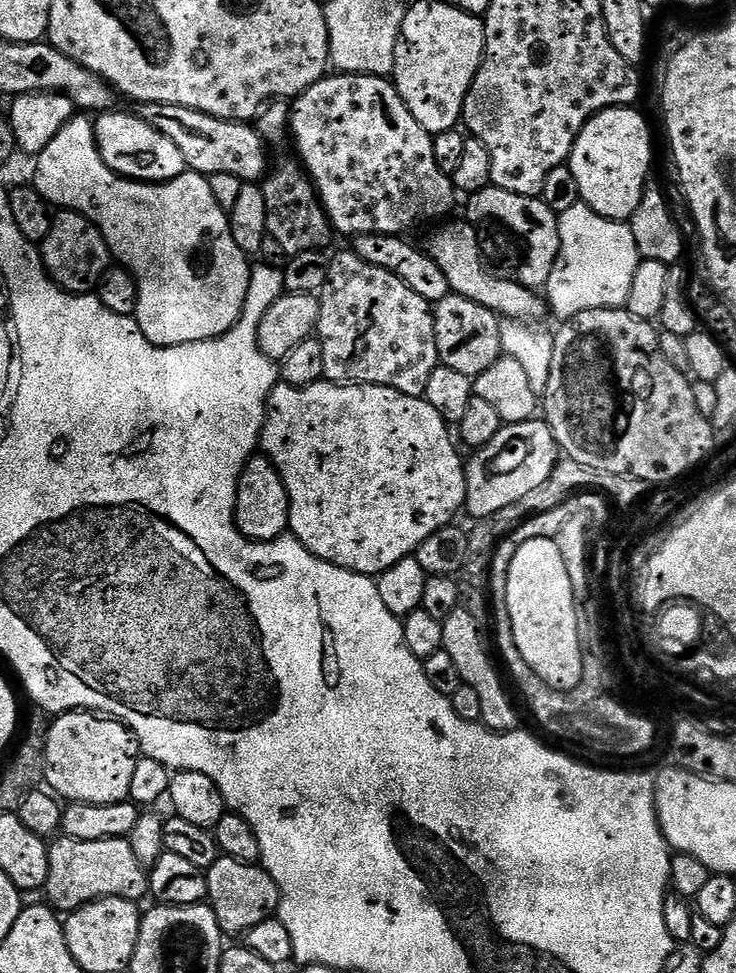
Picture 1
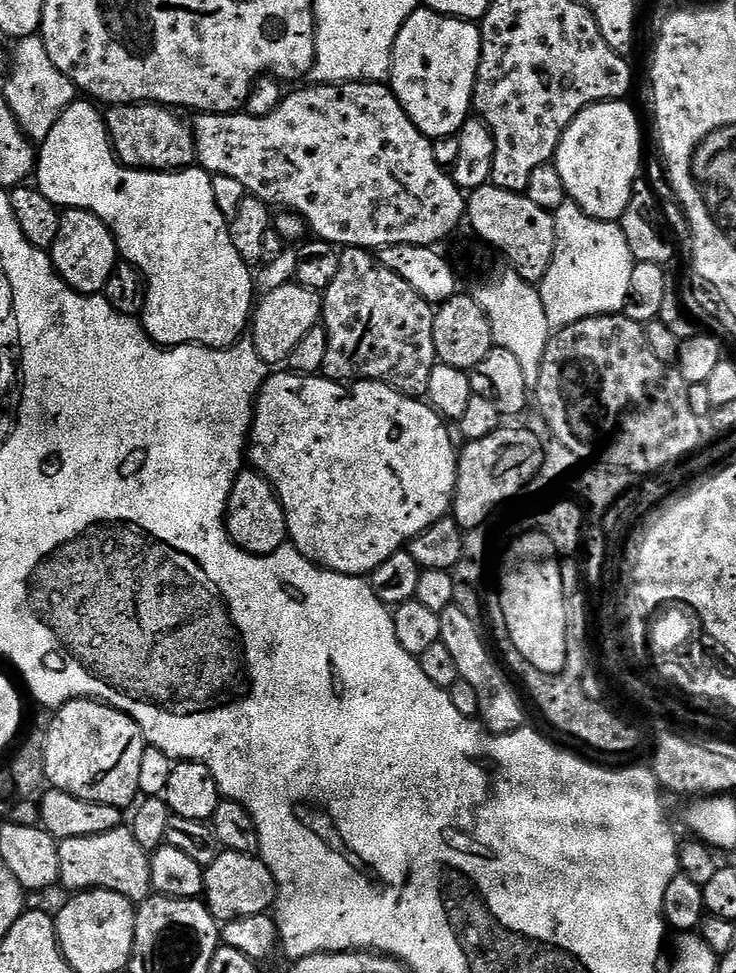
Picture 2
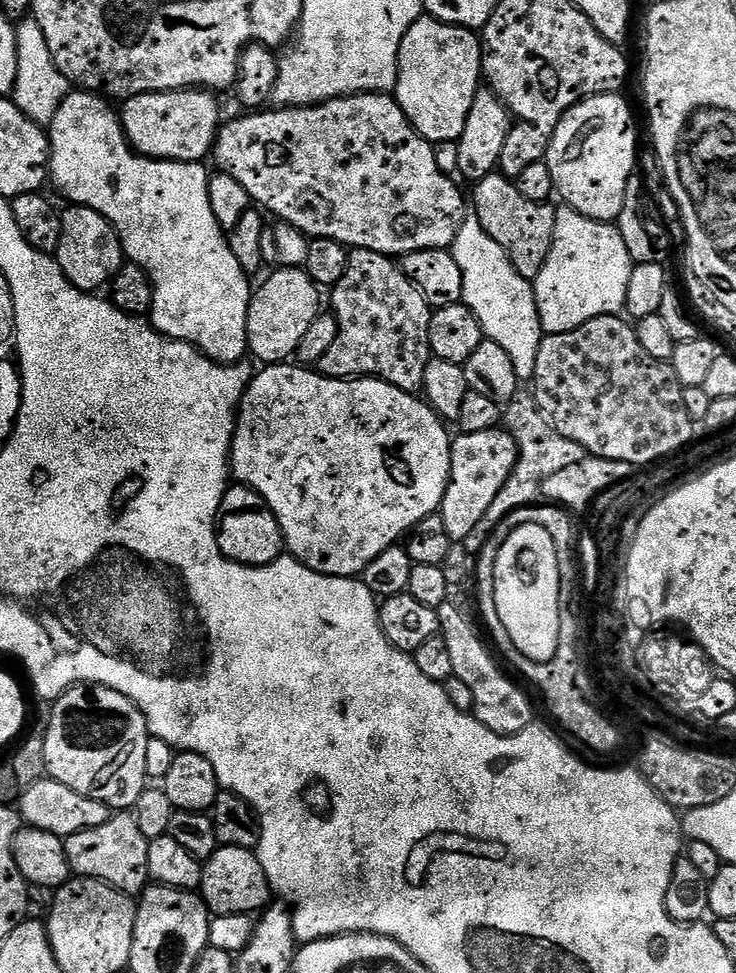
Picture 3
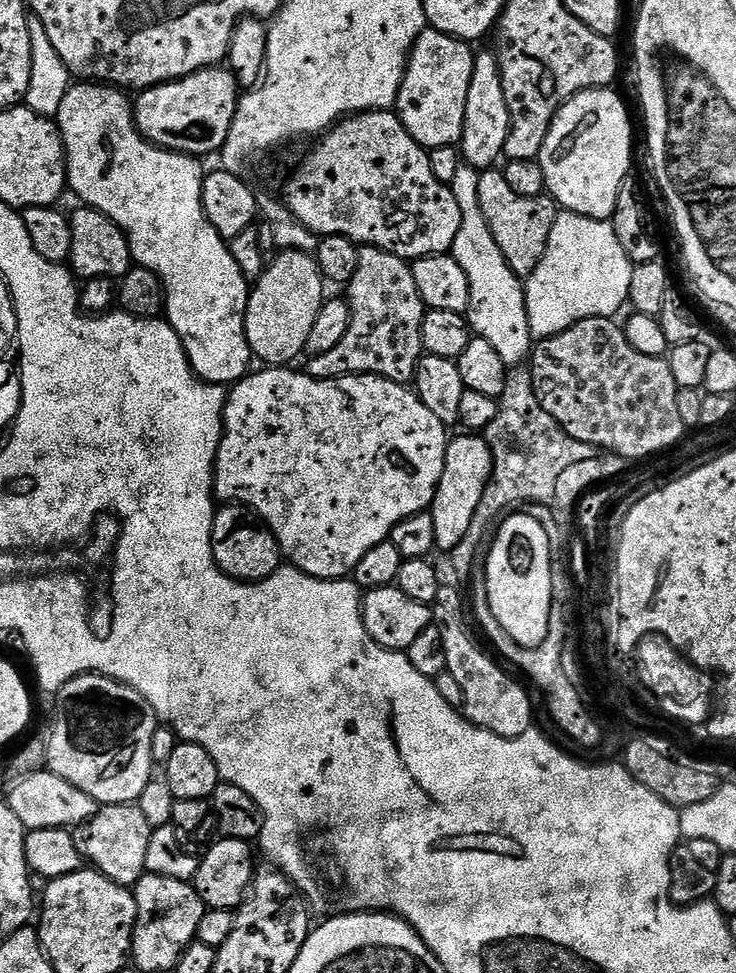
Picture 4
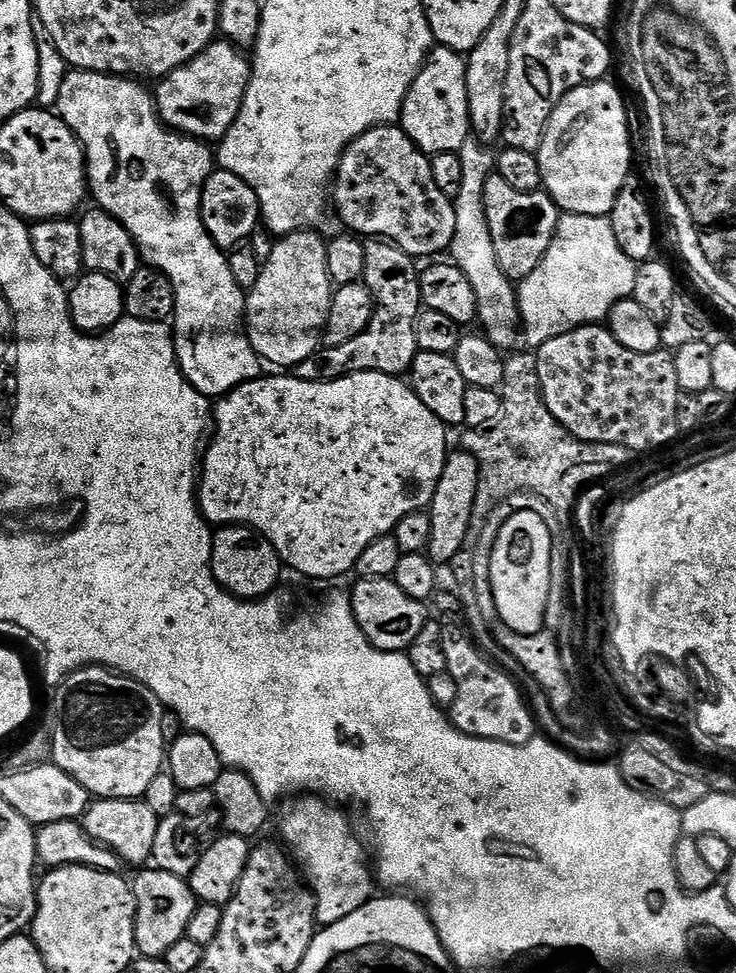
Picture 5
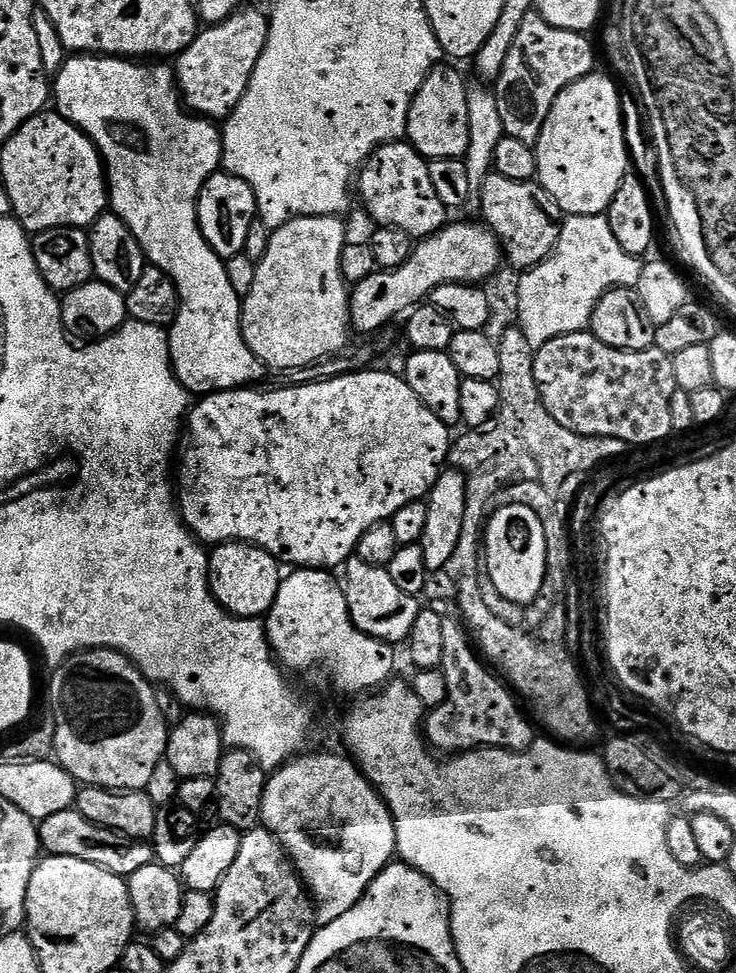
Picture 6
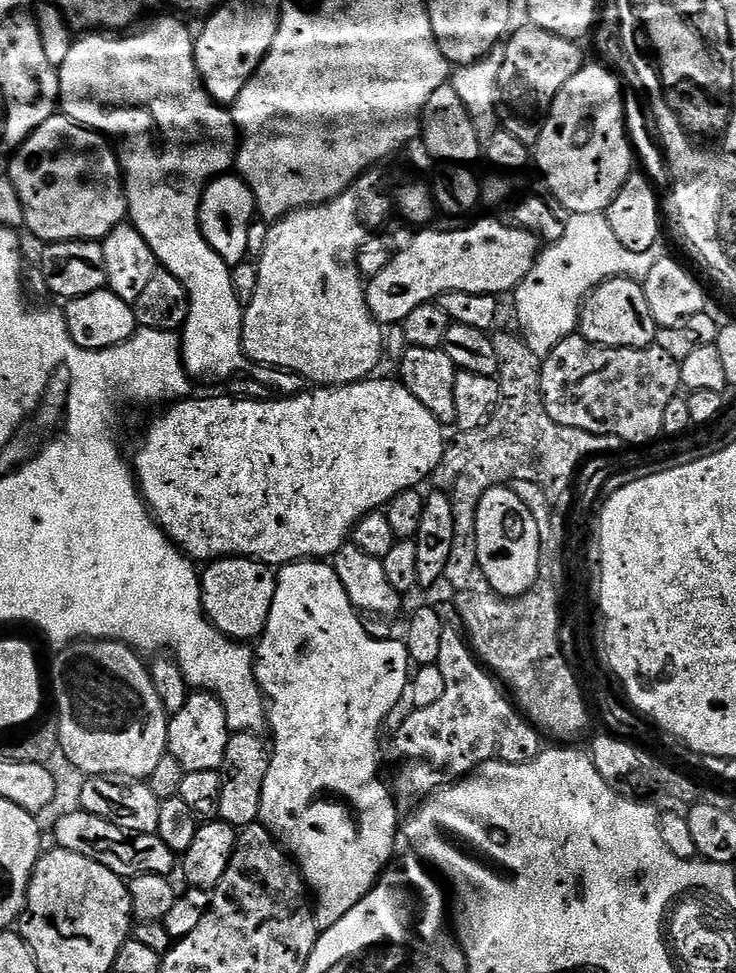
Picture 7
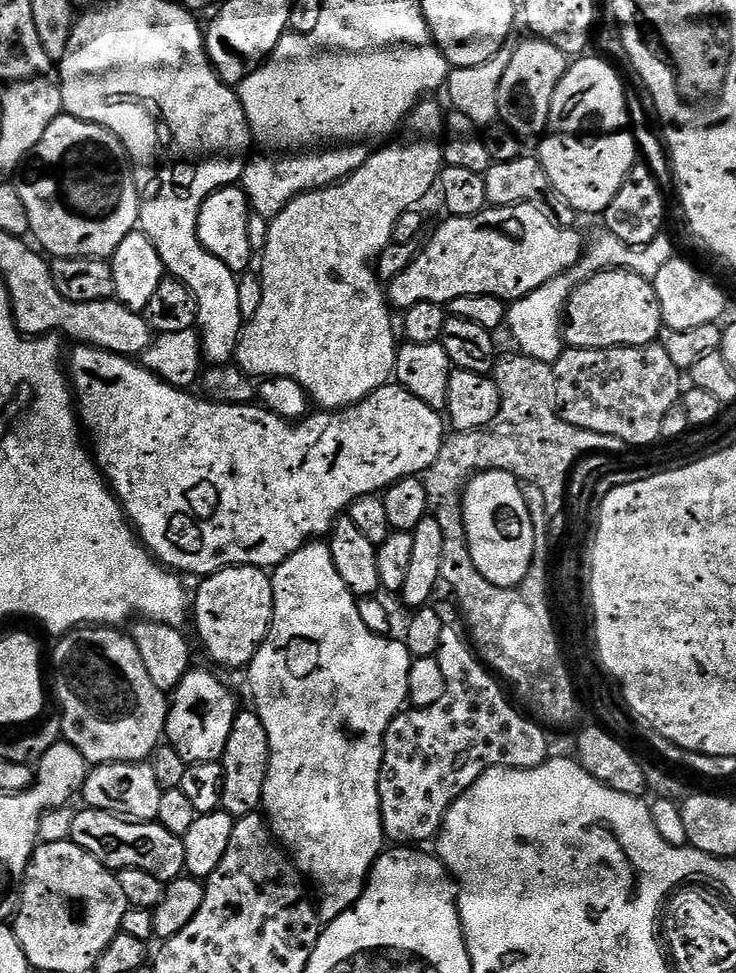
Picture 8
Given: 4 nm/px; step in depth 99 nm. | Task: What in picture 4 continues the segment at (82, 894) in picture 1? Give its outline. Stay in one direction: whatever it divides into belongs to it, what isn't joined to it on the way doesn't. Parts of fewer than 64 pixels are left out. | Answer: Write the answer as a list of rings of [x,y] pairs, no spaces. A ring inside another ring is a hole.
[[[110,804],[101,807],[92,820],[71,829],[71,833],[81,857],[87,863],[89,860],[95,871],[115,884],[132,888],[146,875],[146,850],[150,850],[152,830],[146,814],[136,804]]]

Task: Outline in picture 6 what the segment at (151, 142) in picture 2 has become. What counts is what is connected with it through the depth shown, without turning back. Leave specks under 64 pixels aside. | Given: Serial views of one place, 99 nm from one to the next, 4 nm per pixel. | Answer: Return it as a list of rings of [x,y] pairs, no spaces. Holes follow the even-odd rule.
[[[245,6],[235,12],[226,22],[205,27],[196,33],[194,42],[174,60],[176,83],[181,97],[195,115],[205,117],[213,122],[223,122],[242,102],[254,66],[262,58],[266,46],[270,20],[256,8]]]

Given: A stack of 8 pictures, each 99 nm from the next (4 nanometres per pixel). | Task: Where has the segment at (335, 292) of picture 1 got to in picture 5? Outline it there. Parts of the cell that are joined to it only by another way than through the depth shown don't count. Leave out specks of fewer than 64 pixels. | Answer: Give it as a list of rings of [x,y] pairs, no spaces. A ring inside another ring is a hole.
[[[368,238],[364,240],[366,270],[362,283],[370,290],[376,309],[372,311],[370,324],[358,338],[342,342],[342,346],[321,347],[310,358],[297,364],[294,374],[300,380],[337,380],[359,372],[381,372],[387,376],[403,377],[411,373],[412,363],[418,351],[416,319],[422,311],[420,303],[420,273],[417,261],[406,250],[388,240]]]

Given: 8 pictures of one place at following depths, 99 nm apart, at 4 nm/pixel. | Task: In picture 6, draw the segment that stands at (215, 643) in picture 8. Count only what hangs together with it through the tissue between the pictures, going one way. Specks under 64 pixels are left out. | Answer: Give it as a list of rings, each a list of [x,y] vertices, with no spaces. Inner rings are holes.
[[[229,542],[215,545],[211,549],[208,558],[208,585],[213,598],[232,616],[241,616],[247,620],[267,617],[274,606],[274,598],[278,598],[281,579],[280,561],[257,544]]]

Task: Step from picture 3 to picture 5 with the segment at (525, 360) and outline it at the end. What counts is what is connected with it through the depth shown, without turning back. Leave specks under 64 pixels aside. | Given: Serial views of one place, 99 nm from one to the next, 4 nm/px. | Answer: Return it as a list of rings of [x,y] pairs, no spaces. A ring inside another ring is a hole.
[[[470,138],[460,148],[462,162],[462,187],[454,197],[456,205],[456,229],[450,249],[451,259],[470,278],[470,286],[474,290],[474,298],[478,298],[478,324],[481,324],[488,341],[501,350],[508,350],[518,340],[520,322],[520,302],[518,288],[508,275],[498,266],[498,258],[494,254],[494,238],[490,238],[490,226],[486,222],[486,178],[496,171],[497,153],[481,140]]]

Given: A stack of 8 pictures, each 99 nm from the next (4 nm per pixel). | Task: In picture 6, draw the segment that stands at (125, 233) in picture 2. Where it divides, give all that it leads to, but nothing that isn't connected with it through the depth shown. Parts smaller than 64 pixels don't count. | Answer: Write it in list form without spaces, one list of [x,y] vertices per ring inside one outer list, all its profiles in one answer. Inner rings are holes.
[[[73,55],[55,73],[54,108],[94,142],[104,159],[111,211],[130,226],[147,263],[162,269],[176,283],[180,309],[178,318],[167,329],[172,369],[189,394],[203,398],[214,392],[255,385],[256,379],[263,378],[266,366],[246,346],[240,325],[242,297],[230,286],[226,263],[206,242],[196,213],[196,199],[202,186],[224,159],[221,129],[213,121],[189,111],[176,83],[175,71],[164,64],[167,63],[136,63],[119,56]]]

